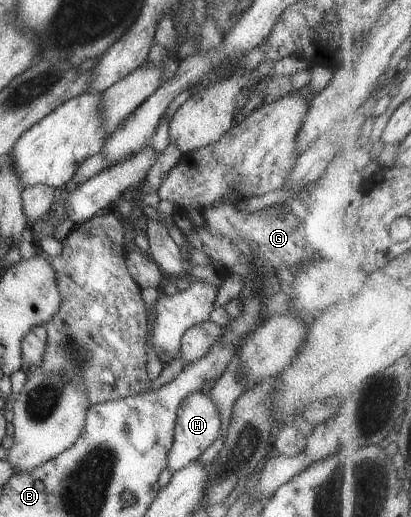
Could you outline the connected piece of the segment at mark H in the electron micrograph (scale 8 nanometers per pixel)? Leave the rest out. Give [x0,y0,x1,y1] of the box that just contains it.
[168,389,221,473]

